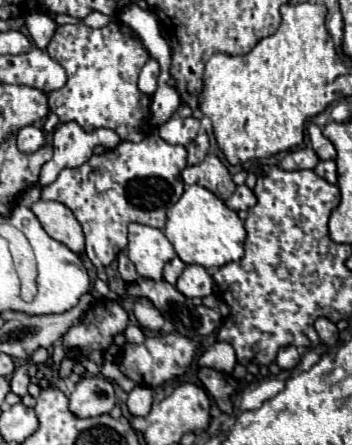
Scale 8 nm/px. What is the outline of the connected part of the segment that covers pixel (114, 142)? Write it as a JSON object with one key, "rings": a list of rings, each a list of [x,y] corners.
{"rings":[[[62,123],[54,131],[54,157],[50,163],[44,163],[40,171],[40,185],[50,185],[58,173],[66,167],[80,167],[94,155],[94,147],[103,145],[106,149],[115,149],[121,143],[119,136],[110,129],[98,129],[92,133],[82,131],[78,123]]]}

